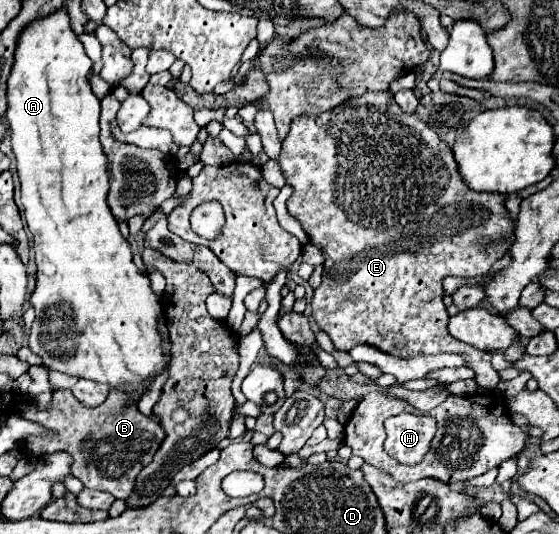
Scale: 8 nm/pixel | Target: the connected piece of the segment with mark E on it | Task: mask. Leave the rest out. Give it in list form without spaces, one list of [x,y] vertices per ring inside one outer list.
[[[381,91],[381,93],[365,93],[365,97],[349,99],[345,105],[339,105],[337,109],[331,109],[329,113],[323,113],[319,117],[307,117],[301,115],[293,121],[289,135],[283,141],[283,149],[279,155],[279,167],[285,175],[285,183],[293,187],[293,195],[287,201],[289,213],[301,221],[303,229],[307,231],[309,239],[313,245],[319,245],[325,253],[325,263],[323,263],[323,283],[315,289],[315,299],[311,301],[313,307],[313,319],[325,331],[333,345],[337,349],[349,351],[353,345],[367,343],[373,345],[385,353],[391,353],[395,357],[417,357],[417,355],[427,355],[427,353],[463,353],[467,357],[469,367],[475,371],[475,381],[477,385],[489,389],[489,385],[497,387],[499,375],[491,367],[491,355],[479,349],[473,349],[455,337],[449,335],[447,323],[449,323],[449,313],[443,303],[443,277],[453,275],[453,277],[477,277],[485,275],[511,247],[513,243],[513,229],[515,221],[511,219],[505,201],[507,195],[501,193],[481,193],[473,191],[465,181],[463,175],[459,173],[457,161],[453,157],[453,151],[449,145],[445,145],[433,129],[429,129],[417,115],[405,115],[401,113],[401,107],[393,101],[391,91]]]

